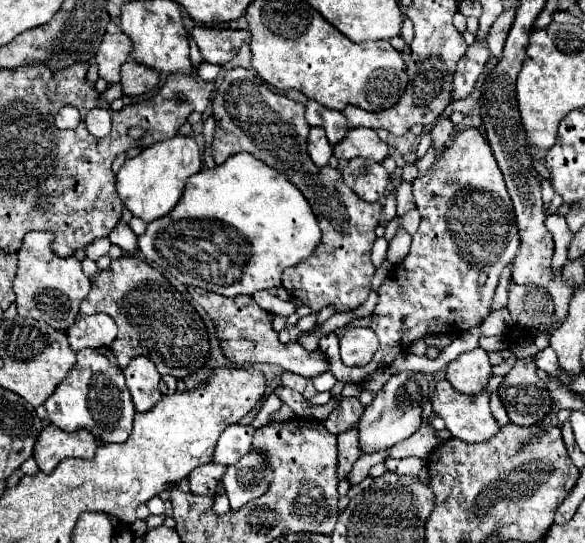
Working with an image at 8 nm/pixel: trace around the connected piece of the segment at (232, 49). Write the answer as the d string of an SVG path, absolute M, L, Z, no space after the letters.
M194 26L192 36L206 62L226 64L238 54L238 48L246 42L248 30Z

